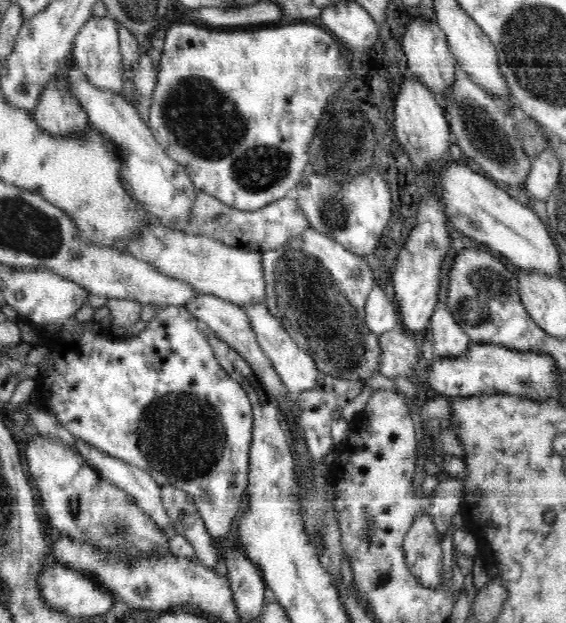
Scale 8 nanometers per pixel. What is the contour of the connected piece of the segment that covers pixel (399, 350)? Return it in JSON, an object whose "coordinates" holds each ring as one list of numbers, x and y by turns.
{"coordinates":[[391,330,389,333,379,335,381,348,379,374,388,377,407,377,415,374,414,368,418,360,418,343,414,335,407,330]]}

